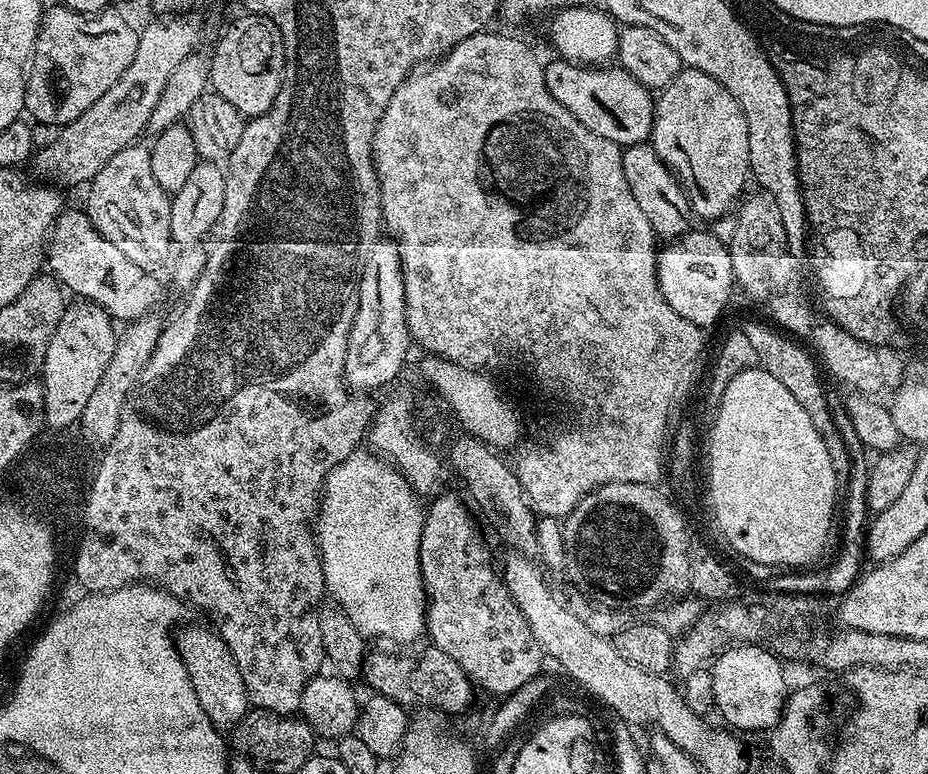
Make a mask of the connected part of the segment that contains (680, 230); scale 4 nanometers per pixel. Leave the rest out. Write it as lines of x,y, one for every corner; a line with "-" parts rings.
651,143
627,145
622,151
622,170
626,170
626,182
630,182
630,190
634,190
638,207
642,209
642,214
646,214
657,237
671,242
693,227
694,213
684,187
666,166
666,162
658,158

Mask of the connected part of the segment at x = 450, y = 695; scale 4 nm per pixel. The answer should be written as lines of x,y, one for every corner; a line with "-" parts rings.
427,646
420,652
420,660
407,656
407,651
392,650
396,652
372,652
367,653
362,680
372,687
371,691
377,696
385,696
394,702
405,706
411,704
437,704
446,712
464,712
472,704
472,680
440,648

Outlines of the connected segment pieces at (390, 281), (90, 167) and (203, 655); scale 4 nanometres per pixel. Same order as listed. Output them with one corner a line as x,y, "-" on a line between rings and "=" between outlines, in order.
377,239
364,259
364,270
360,274
358,314
348,335
344,379
356,390
368,390
364,388
390,383
408,360
410,337
400,251
391,239
384,239
=
160,14
155,17
157,20
150,21
144,29
141,27
138,32
138,50
134,50
134,58
130,66
126,66
122,78
118,78
118,82
114,82
114,86
110,86
110,90
106,90
106,94
102,94
102,98
98,98
98,102
94,102
90,110
86,110
86,114
78,114
74,122
63,125
57,131
54,142
50,142
50,146
35,149
30,161
31,167
34,166
38,171
45,172
49,176
45,177
53,185
81,184
84,186
96,177
98,170
102,170
106,162
110,162
110,158
114,158
114,154
118,154
118,150
137,143
141,139
139,136
145,135
150,113
154,110
154,105
158,102
158,97
162,94
170,73
176,69
178,62
182,62
182,58
186,58
201,47
200,20
196,16
199,15
=
187,624
175,633
174,639
178,654
186,666
186,674
190,674
190,686
194,686
198,706
206,710
206,718
210,718
221,734
231,733
236,723
250,710
246,682
242,682
238,662
234,662
234,654
230,654
230,646
226,646
219,632
211,627
199,628
196,624

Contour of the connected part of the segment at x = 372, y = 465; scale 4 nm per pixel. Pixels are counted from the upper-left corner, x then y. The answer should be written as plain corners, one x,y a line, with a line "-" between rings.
368,450
352,452
350,458
346,458
338,466
334,466
326,478
324,494
320,498
320,515
317,516
314,525
316,542
320,545
320,561
324,571
324,586
327,595
348,615
350,622
354,622
356,629
366,638
381,636
384,640
393,640
396,643
393,645
408,646
404,644
412,644
419,636
423,637
425,635
428,627
429,599
424,591
424,579
422,578
422,566
420,565
420,543
422,542
426,508
423,503
421,505
420,503
422,503
421,497
416,489
413,488
411,482
400,473
400,469
387,459
381,458

